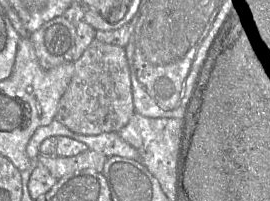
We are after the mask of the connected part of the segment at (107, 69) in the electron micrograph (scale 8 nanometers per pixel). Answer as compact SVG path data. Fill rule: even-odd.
M94 39L82 56L74 61L74 73L61 97L55 119L71 131L83 135L119 132L134 115L130 70L125 47L102 43Z

